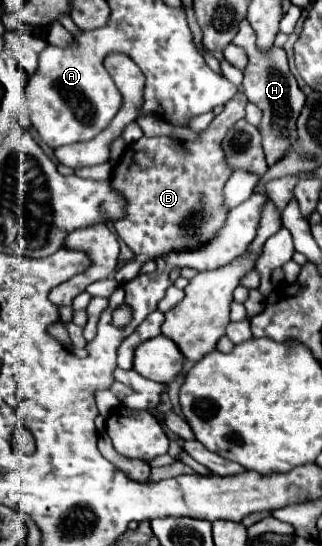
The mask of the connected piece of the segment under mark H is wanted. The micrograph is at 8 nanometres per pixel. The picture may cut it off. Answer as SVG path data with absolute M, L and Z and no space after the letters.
M247 18L239 22L239 32L237 32L232 43L243 48L247 52L247 68L243 70L245 80L243 80L243 90L245 96L249 98L249 102L257 104L263 112L261 124L259 124L259 132L263 138L263 150L267 156L267 164L273 166L275 162L283 160L287 156L287 152L293 148L293 144L297 142L297 128L295 122L303 110L305 104L305 94L299 90L295 76L289 72L287 66L287 56L285 56L284 48L273 46L271 50L263 52L256 45L257 36L249 26Z

